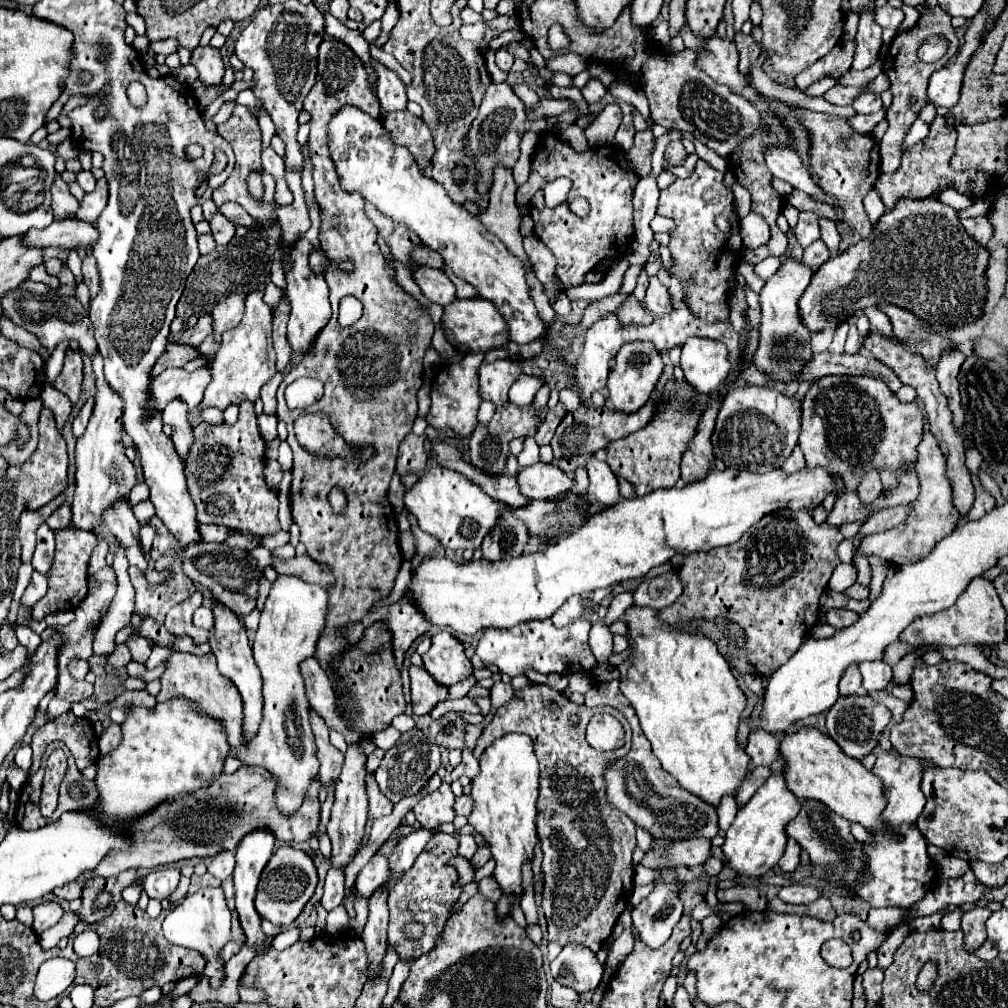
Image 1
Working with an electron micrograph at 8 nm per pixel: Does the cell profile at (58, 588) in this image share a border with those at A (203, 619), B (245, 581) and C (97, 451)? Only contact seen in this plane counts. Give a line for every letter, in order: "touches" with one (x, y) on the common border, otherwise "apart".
A: apart
B: apart
C: touches (81, 528)

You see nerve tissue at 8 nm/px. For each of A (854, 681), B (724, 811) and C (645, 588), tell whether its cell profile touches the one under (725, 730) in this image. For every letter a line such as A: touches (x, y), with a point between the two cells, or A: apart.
A: apart
B: touches (723, 796)
C: touches (645, 606)

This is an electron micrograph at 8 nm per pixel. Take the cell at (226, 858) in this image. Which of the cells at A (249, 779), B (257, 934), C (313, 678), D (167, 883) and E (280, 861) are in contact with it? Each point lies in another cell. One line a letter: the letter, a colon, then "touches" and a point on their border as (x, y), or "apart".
A: touches (219, 851)
B: touches (234, 864)
C: apart
D: apart
E: apart

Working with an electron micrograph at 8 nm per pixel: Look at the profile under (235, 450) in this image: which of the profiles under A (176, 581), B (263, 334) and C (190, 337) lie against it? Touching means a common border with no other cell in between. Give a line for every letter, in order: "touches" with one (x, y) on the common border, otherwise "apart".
A: apart
B: touches (246, 400)
C: apart

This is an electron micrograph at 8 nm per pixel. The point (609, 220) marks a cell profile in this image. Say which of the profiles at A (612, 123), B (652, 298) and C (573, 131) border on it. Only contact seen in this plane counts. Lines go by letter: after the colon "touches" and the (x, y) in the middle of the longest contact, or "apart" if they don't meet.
A: touches (601, 145)
B: apart
C: touches (571, 144)

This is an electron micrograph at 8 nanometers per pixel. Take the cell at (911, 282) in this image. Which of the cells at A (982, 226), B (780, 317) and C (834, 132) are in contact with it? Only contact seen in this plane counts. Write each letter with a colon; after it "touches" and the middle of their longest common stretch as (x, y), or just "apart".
A: touches (970, 235)
B: touches (798, 306)
C: touches (869, 233)

